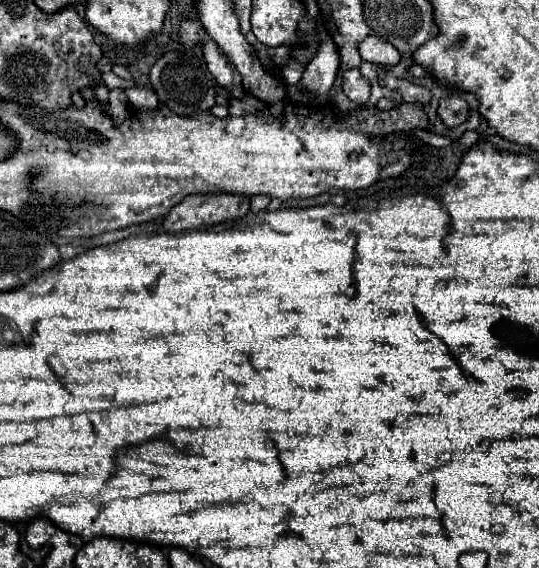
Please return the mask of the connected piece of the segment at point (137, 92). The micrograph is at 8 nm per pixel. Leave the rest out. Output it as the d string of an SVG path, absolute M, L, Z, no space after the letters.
M131 88L127 92L127 98L135 108L141 108L141 110L151 110L151 108L155 108L159 104L157 94L153 90L149 90L149 88Z

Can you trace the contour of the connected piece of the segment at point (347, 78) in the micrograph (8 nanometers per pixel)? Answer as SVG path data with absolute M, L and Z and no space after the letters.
M351 68L343 74L343 92L349 96L349 100L357 104L365 104L370 96L371 86L357 68Z

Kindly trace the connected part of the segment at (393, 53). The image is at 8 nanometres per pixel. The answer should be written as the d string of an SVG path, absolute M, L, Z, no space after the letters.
M375 35L367 36L360 42L358 51L363 60L373 64L394 66L401 59L399 51L392 44Z

